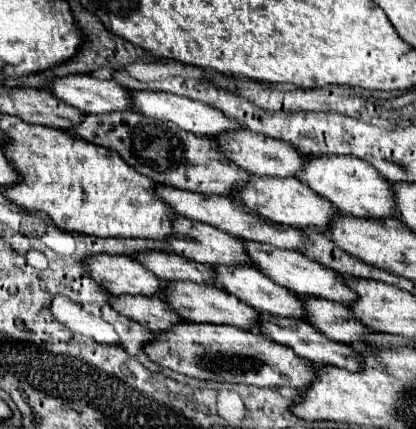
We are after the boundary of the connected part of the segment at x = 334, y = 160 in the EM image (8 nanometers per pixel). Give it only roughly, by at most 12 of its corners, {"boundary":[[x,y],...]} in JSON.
{"boundary":[[307,155],[295,175],[335,209],[391,217],[389,181],[351,155]]}

